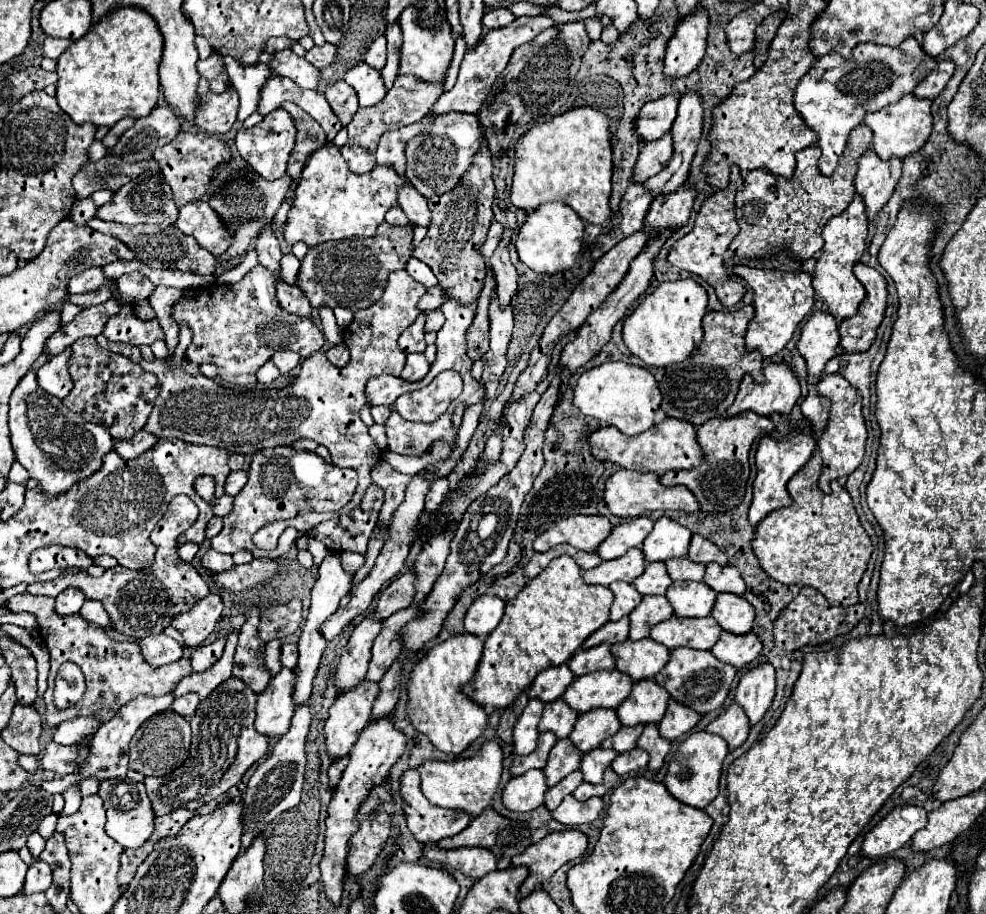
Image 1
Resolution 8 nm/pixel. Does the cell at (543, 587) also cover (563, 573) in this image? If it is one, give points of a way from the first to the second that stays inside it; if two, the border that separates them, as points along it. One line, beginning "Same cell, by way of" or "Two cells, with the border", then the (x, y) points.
Same cell, by way of (552, 580)

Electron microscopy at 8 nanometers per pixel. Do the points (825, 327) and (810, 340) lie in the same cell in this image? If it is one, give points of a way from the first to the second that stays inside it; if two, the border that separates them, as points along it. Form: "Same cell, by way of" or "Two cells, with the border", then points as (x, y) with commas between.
Same cell, by way of (818, 336)

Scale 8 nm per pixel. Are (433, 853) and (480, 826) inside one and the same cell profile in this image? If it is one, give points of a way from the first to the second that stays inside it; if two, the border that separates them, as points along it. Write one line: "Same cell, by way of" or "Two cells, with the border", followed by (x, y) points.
Two cells, with the border (437, 844), (444, 850), (460, 849), (463, 847), (484, 847), (495, 854), (498, 868)

